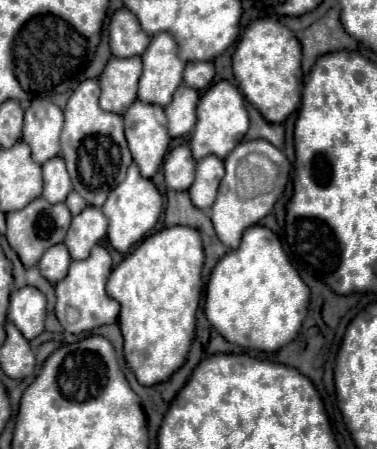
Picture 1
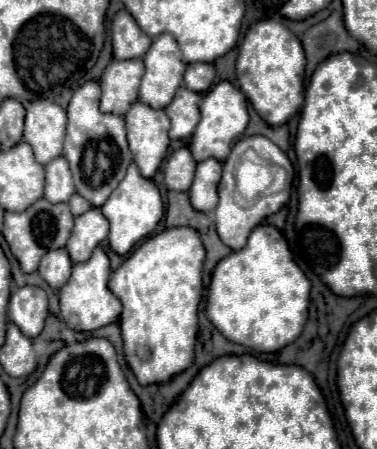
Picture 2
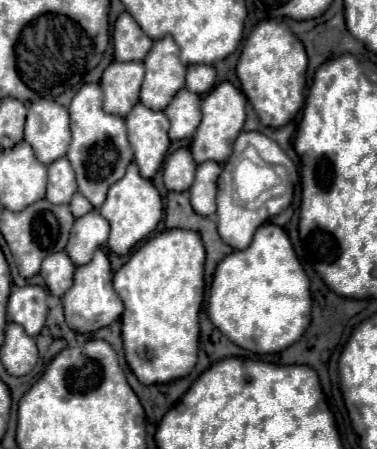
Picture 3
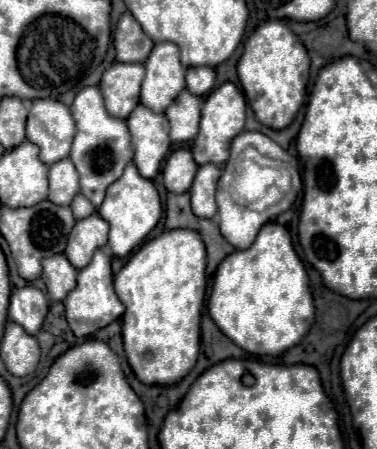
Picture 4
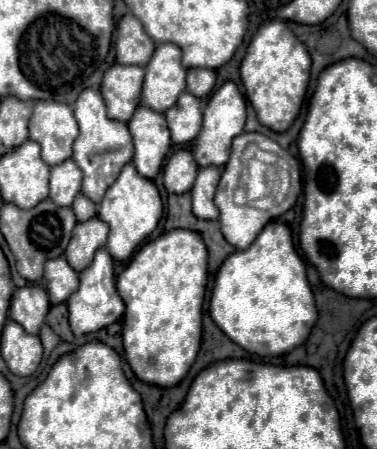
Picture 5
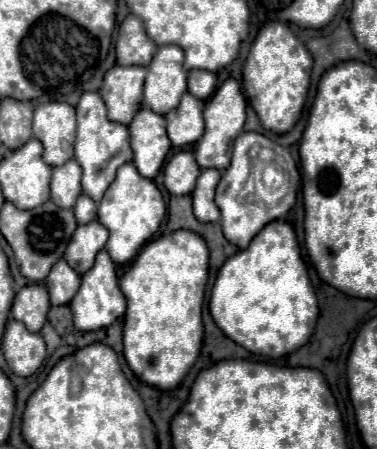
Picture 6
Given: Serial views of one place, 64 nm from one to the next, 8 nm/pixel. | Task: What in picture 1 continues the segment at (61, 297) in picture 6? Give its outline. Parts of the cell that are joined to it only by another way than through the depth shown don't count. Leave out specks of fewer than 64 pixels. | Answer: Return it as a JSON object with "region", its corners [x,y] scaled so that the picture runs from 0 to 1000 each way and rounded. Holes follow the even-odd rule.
{"region":[[[143,543],[138,552],[127,552],[117,561],[117,570],[101,584],[101,597],[106,597],[111,615],[143,633],[149,624],[164,624],[180,610],[186,584],[191,584],[191,575],[180,566],[180,552],[170,543]]]}

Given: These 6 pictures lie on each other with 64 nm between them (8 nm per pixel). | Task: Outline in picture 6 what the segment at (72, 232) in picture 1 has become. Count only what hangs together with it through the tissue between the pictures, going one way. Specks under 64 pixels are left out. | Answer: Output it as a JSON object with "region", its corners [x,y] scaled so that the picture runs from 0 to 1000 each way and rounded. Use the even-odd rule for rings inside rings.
{"region":[[[249,490],[244,499],[212,499],[191,535],[180,539],[170,579],[207,610],[223,610],[233,597],[244,597],[255,566],[281,548],[281,539],[286,539],[286,508],[276,508],[260,490]]]}

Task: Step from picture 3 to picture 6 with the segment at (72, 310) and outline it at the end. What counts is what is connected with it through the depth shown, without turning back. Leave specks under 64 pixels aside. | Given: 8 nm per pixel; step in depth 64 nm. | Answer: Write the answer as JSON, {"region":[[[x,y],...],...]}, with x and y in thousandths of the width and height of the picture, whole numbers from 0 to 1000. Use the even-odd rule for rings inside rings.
{"region":[[[265,557],[255,570],[249,592],[218,610],[218,633],[212,646],[202,650],[202,659],[186,673],[191,699],[196,699],[196,731],[218,735],[218,739],[239,739],[239,735],[265,735],[276,726],[292,726],[297,717],[308,717],[313,708],[329,704],[334,695],[334,668],[313,641],[313,615],[308,615],[308,592],[297,584],[297,575],[286,570],[281,557]]]}

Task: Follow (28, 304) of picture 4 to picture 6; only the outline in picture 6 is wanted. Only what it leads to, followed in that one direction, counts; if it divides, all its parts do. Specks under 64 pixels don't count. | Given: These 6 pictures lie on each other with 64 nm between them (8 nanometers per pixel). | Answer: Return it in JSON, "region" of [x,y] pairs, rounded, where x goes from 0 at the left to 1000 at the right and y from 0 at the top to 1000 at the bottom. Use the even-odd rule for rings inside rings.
{"region":[[[74,633],[48,646],[32,677],[32,704],[53,713],[80,739],[106,739],[133,690],[127,650],[106,633]]]}

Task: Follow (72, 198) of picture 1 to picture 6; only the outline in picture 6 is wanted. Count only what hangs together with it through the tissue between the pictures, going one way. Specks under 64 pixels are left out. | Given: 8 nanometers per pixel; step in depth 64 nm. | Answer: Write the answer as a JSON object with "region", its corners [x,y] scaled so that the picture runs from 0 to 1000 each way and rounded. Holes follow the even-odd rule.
{"region":[[[223,432],[207,437],[207,445],[196,454],[196,477],[202,477],[207,499],[233,499],[233,494],[255,490],[255,468],[260,468],[260,459],[244,441],[233,441]]]}

